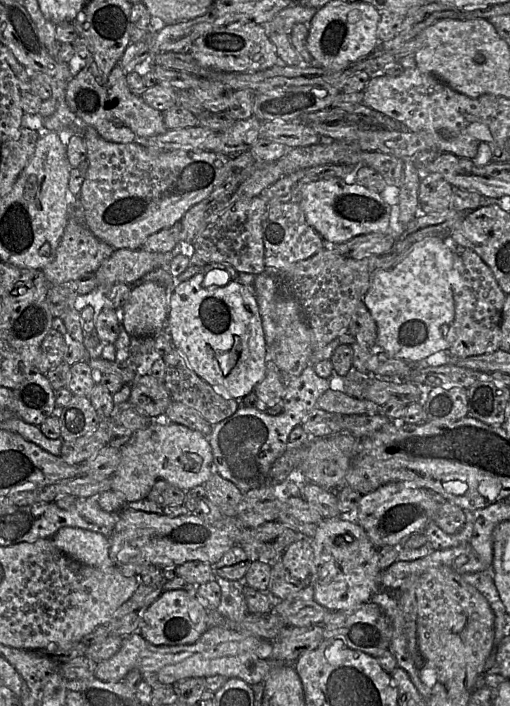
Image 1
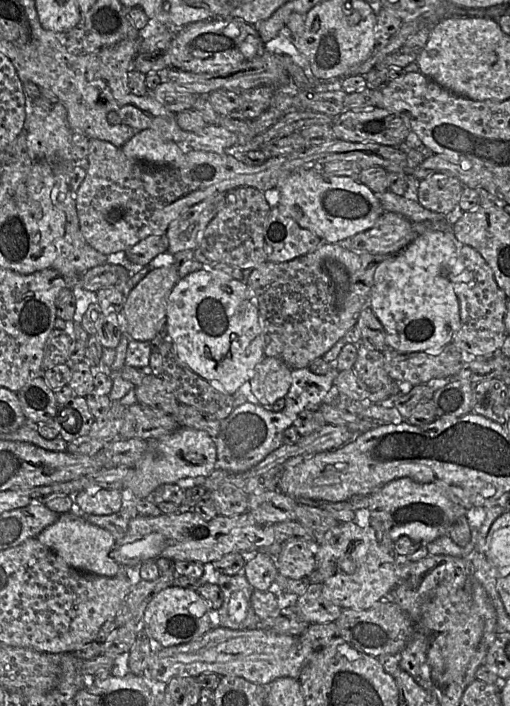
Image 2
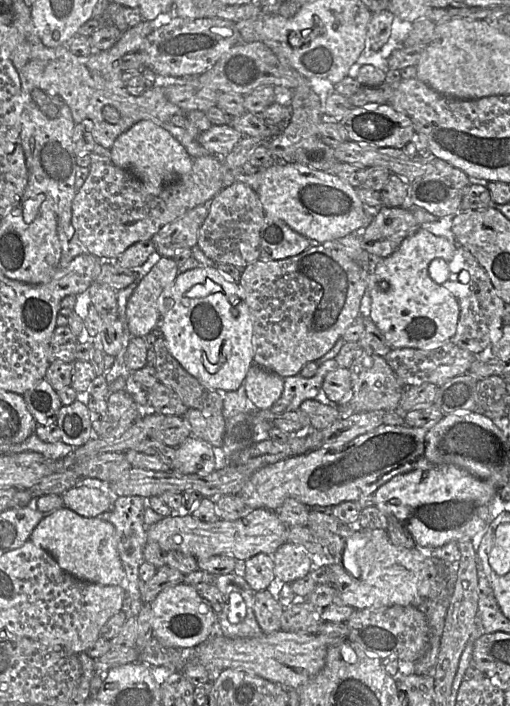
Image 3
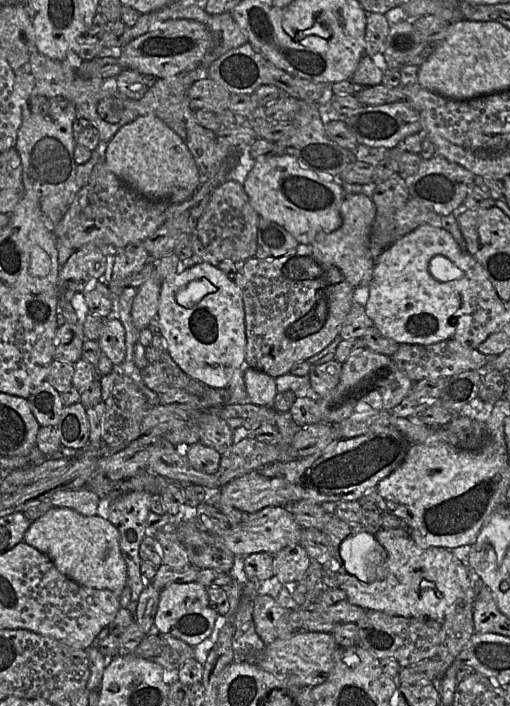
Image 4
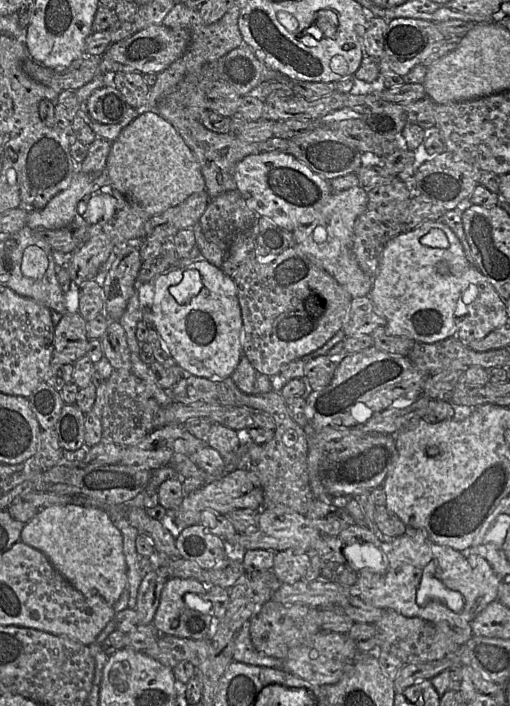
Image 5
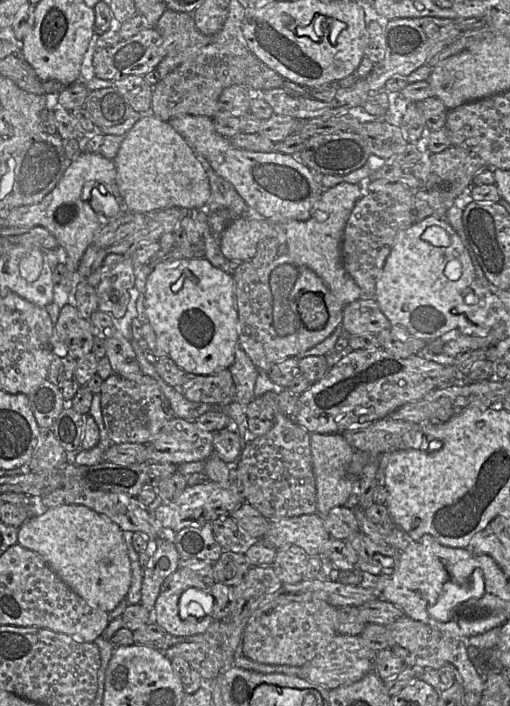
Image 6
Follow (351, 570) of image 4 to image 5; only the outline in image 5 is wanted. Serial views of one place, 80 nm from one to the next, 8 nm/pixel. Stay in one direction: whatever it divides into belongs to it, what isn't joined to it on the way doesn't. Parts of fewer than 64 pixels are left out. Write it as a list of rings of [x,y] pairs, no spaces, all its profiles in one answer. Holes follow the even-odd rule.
[[[371,543],[345,545],[343,554],[347,564],[356,572],[368,570],[373,573],[384,573],[388,568],[386,555]]]

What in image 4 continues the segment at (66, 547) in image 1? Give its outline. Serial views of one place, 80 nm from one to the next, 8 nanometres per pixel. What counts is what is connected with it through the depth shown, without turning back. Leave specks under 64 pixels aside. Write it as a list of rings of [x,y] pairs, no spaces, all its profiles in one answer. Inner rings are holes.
[[[52,507],[31,523],[23,542],[44,553],[63,575],[83,587],[108,589],[120,596],[128,584],[120,534],[110,521],[98,515],[83,516],[70,508]]]

